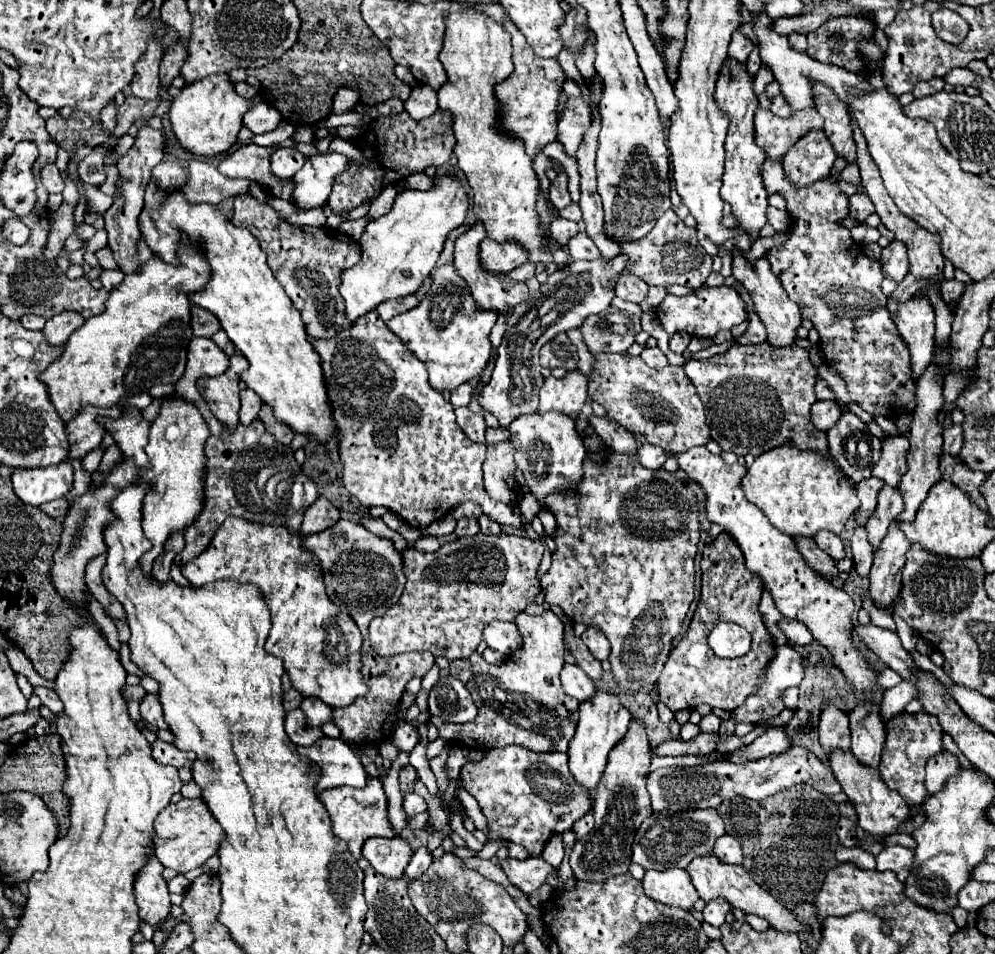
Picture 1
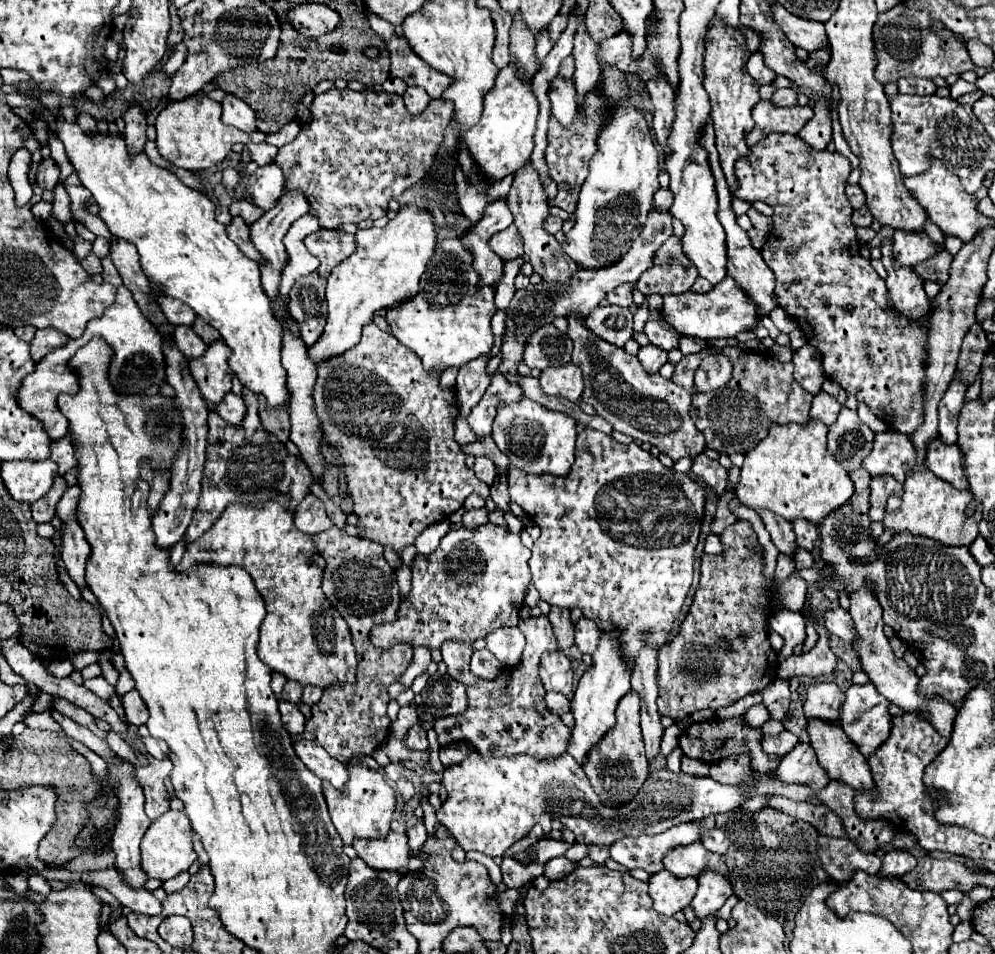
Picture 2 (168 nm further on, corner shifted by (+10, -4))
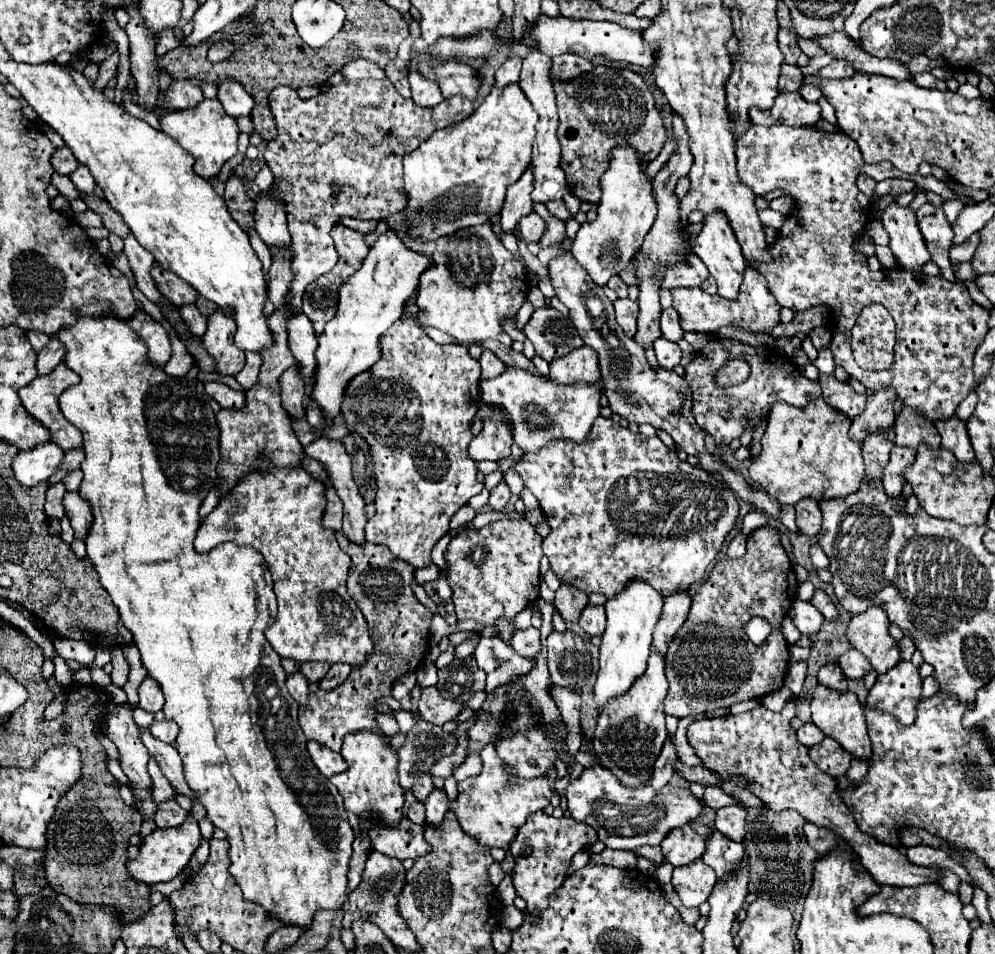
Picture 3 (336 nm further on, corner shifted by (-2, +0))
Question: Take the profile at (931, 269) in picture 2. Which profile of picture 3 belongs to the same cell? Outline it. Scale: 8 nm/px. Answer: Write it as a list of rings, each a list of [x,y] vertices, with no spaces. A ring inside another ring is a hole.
[[[972,234],[964,244],[954,246],[954,248],[952,248],[952,264],[970,262],[970,258],[974,256],[976,246],[978,246],[978,234]]]

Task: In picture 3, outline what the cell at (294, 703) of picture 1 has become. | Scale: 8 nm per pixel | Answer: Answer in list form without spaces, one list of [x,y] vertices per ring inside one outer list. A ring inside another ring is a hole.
[[[306,662],[300,666],[300,672],[304,674],[304,678],[312,684],[312,682],[318,682],[324,678],[324,674],[328,672],[330,666],[326,666],[324,662]]]

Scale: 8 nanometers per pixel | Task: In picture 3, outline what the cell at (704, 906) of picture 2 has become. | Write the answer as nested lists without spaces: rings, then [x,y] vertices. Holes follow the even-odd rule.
[[[716,830],[712,832],[710,836],[710,846],[706,848],[706,854],[702,856],[702,860],[714,868],[716,876],[718,876],[718,882],[726,876],[726,874],[732,874],[736,872],[744,858],[744,846],[742,844],[736,844],[736,842],[730,842],[728,838],[722,838],[722,834],[716,834]]]

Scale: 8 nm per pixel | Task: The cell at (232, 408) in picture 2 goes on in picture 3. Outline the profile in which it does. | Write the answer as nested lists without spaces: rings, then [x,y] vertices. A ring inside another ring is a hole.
[[[206,382],[204,384],[208,396],[212,396],[222,408],[230,408],[230,410],[242,410],[246,404],[244,400],[244,392],[240,390],[232,390],[226,384],[220,382]]]

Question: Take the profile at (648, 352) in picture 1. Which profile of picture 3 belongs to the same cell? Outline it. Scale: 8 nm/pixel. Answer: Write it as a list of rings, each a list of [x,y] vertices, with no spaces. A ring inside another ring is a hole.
[[[658,338],[658,340],[654,342],[654,352],[656,352],[658,364],[660,364],[662,368],[666,368],[666,370],[678,366],[678,362],[680,362],[680,358],[682,358],[680,346],[674,344],[674,342],[670,342],[670,340],[666,340],[666,338]]]

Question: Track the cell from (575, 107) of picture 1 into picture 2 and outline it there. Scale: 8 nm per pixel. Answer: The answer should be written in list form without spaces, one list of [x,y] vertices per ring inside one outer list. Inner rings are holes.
[[[556,76],[550,82],[548,96],[552,100],[552,116],[558,118],[562,126],[570,126],[576,118],[576,88],[572,78]]]

